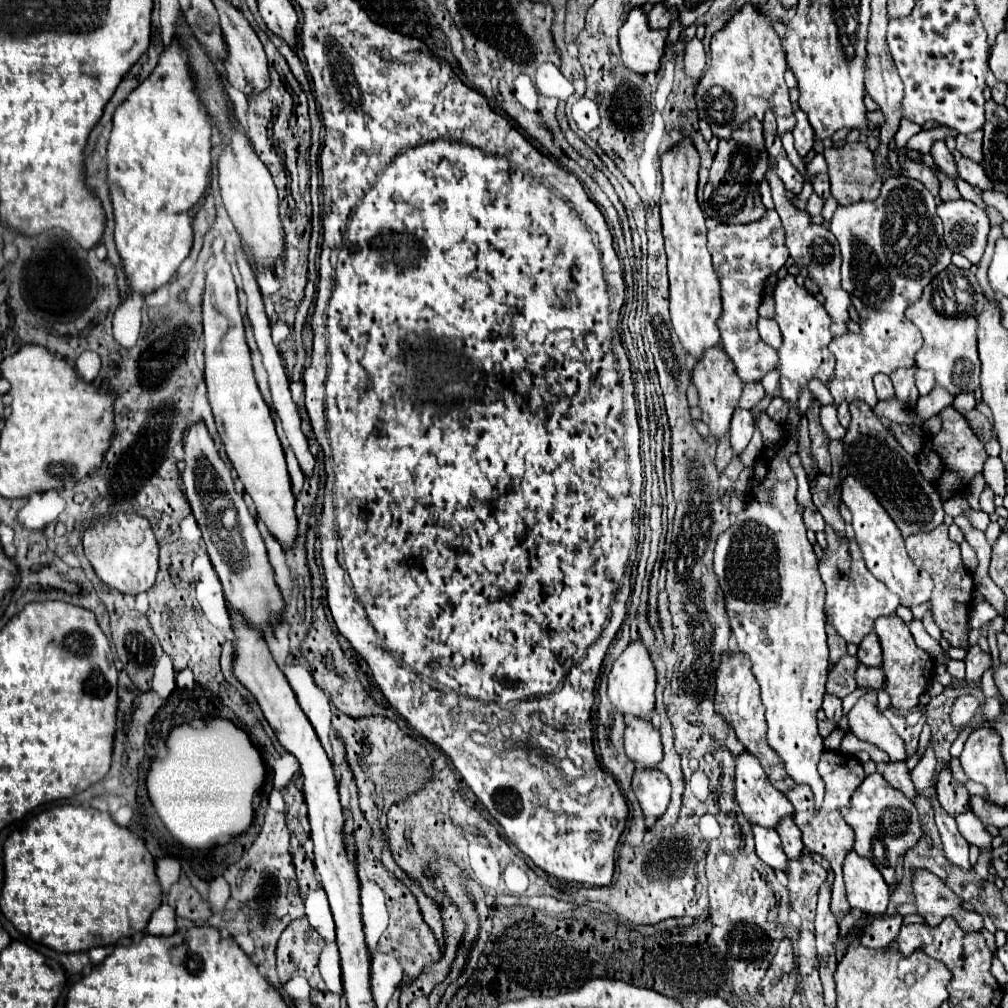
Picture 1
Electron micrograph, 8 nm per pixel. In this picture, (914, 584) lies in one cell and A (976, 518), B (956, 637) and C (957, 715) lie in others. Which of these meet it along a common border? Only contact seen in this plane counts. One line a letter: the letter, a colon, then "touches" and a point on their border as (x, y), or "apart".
A: apart
B: touches (919, 568)
C: apart

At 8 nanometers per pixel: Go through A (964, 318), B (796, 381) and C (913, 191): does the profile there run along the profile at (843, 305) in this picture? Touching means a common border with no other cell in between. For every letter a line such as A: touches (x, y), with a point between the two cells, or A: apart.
A: apart
B: touches (831, 320)
C: touches (841, 264)

